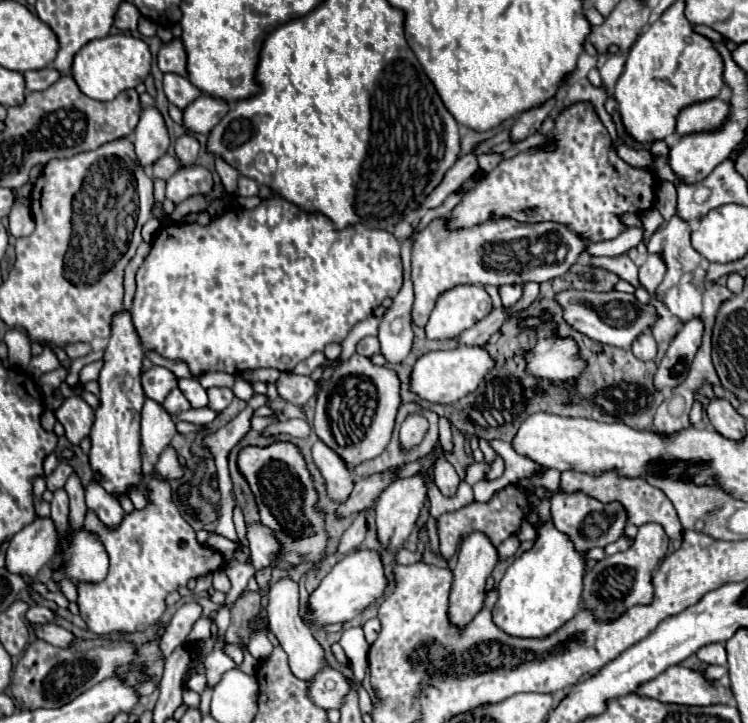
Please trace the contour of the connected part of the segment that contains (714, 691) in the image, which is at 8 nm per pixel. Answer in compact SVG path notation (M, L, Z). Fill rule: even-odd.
M674 665L654 677L654 681L646 681L646 685L638 685L634 691L640 697L654 697L656 701L666 701L666 705L712 705L712 703L728 703L732 697L730 689L706 681L700 673Z

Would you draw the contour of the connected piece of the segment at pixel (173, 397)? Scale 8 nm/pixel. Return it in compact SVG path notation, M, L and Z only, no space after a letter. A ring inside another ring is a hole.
M172 389L166 397L166 401L162 403L162 407L168 411L171 416L171 419L175 425L178 424L177 416L182 411L188 411L190 409L190 403L186 401L186 397L182 395L180 389Z

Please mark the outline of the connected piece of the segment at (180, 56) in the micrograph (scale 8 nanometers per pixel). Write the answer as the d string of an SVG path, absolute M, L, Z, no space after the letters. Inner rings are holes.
M174 39L172 43L164 45L158 53L158 67L162 73L178 73L182 77L188 77L186 71L186 49L182 41Z

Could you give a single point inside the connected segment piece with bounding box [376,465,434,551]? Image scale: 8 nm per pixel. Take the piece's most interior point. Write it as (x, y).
(398, 509)

